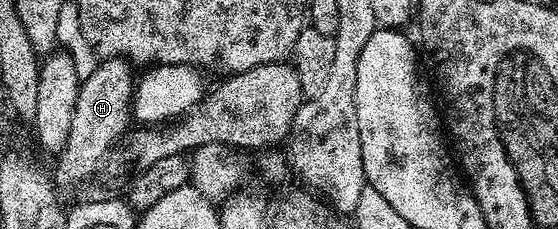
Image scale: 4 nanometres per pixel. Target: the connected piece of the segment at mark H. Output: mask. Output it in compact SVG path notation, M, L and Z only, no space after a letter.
M121 58L103 59L89 78L79 83L68 142L57 153L58 165L52 168L52 179L59 189L85 185L102 168L114 145L126 135L132 124L135 83L135 69L129 60Z

